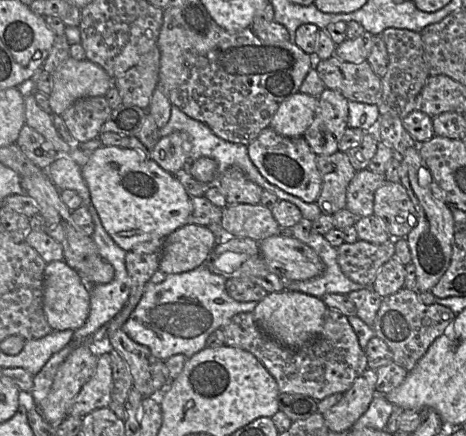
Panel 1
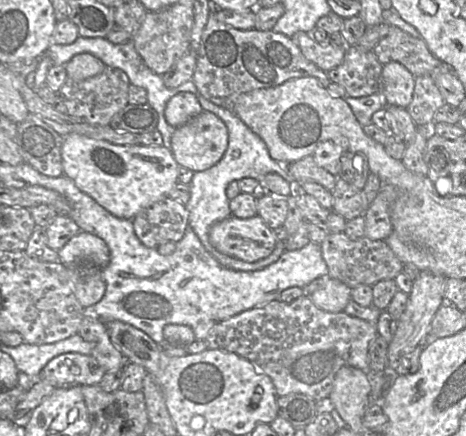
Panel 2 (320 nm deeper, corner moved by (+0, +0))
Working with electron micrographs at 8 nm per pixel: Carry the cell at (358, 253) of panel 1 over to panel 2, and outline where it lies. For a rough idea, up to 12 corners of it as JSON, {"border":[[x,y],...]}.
{"border":[[330,233],[329,277],[350,288],[394,280],[403,263],[385,240]]}

